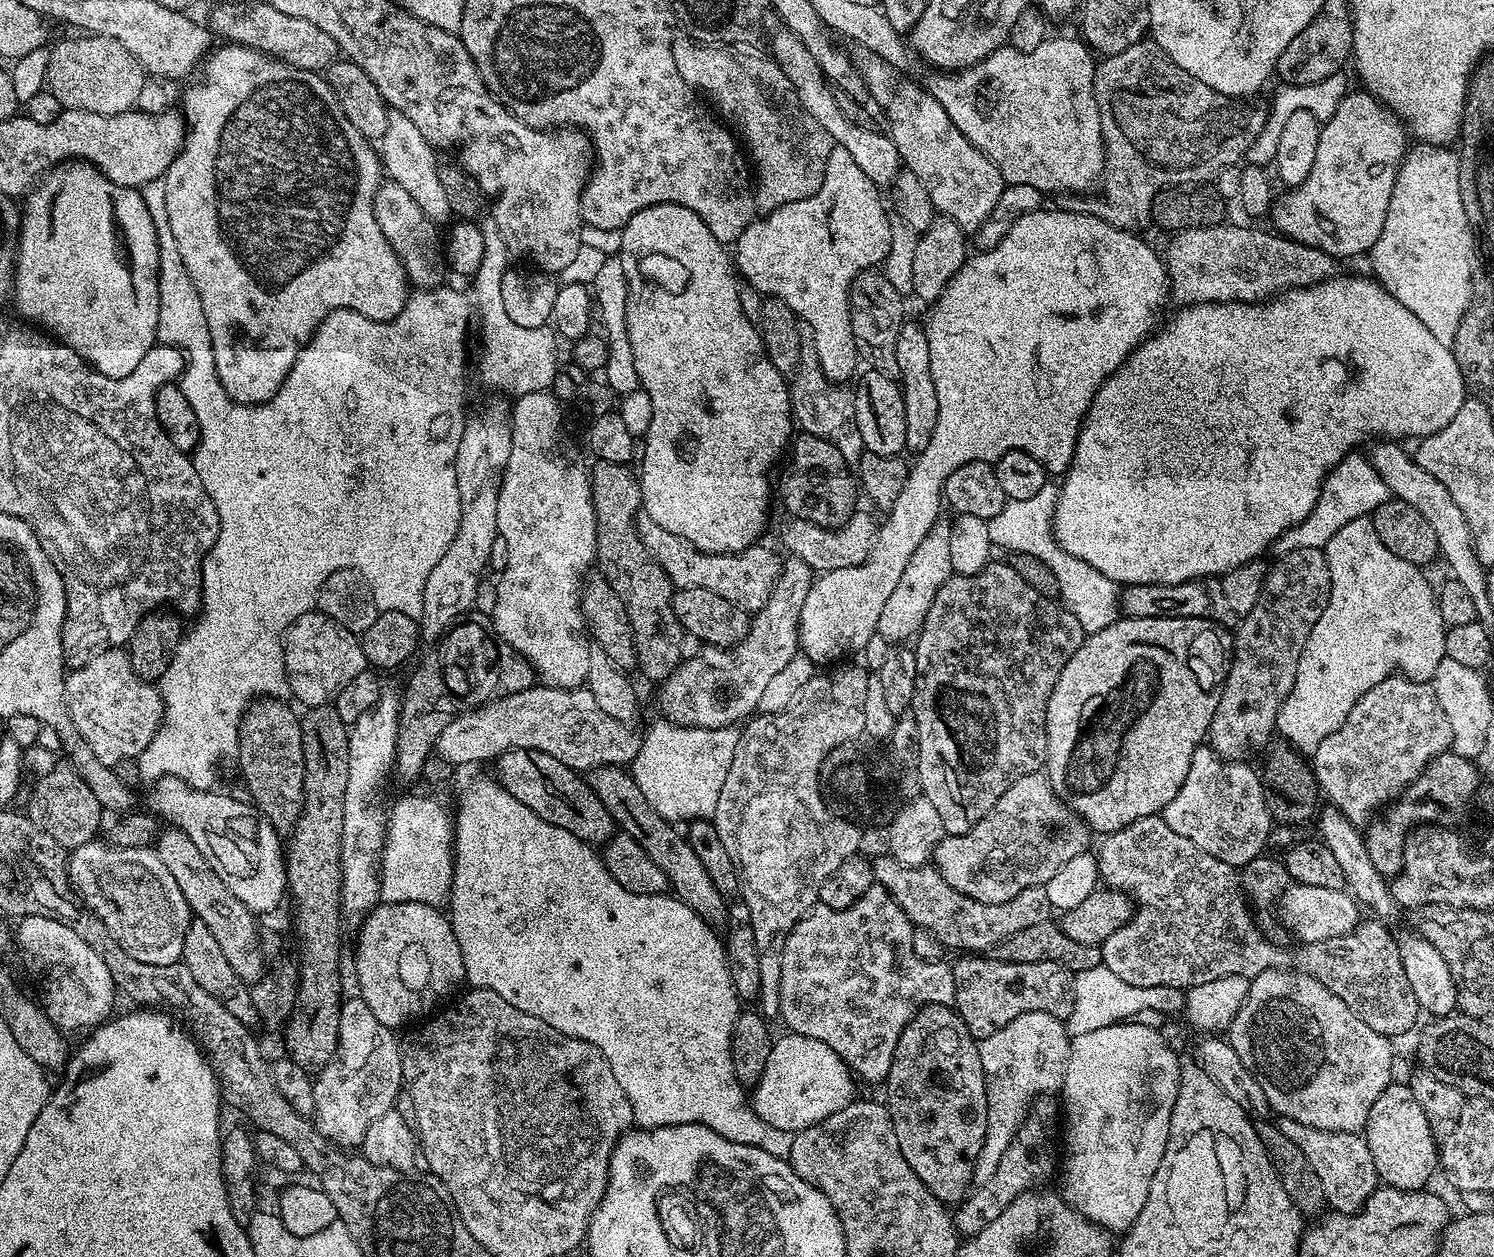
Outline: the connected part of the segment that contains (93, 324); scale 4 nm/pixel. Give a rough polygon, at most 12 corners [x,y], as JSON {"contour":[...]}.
{"contour":[[56,166],[18,228],[20,312],[111,380],[157,343],[148,204]]}

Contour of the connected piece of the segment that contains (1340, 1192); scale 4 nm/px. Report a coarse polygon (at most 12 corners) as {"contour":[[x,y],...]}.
{"contour":[[1287,1118],[1282,1134],[1306,1154],[1327,1207],[1359,1212],[1378,1187],[1363,1135]]}

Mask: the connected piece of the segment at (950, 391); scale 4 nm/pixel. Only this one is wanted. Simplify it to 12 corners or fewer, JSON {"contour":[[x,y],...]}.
{"contour":[[1031,212],[926,331],[938,424],[867,556],[817,575],[798,648],[877,635],[958,466],[1063,474],[1157,327],[1132,230]]}

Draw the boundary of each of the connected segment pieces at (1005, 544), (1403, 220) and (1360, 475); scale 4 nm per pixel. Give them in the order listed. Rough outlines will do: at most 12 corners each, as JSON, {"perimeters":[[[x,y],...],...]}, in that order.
{"perimeters":[[[1058,488],[1008,500],[987,521],[1005,553],[1034,554],[1058,578],[1085,634],[1121,615],[1116,581],[1056,540]],[[1409,147],[1370,259],[1451,345],[1476,238],[1451,147]],[[1349,454],[1324,480],[1314,510],[1270,546],[1279,558],[1321,548],[1391,492]]]}

